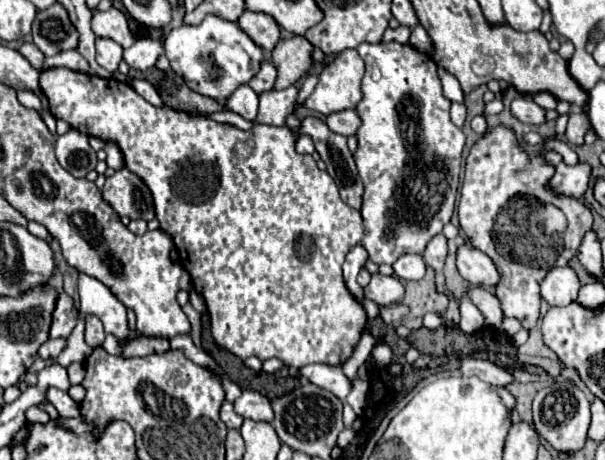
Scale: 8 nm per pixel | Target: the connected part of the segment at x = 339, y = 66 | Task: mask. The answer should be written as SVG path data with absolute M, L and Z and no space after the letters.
M346 49L332 65L328 65L304 105L322 115L330 115L344 109L354 109L360 99L360 83L364 77L364 61L356 49Z

